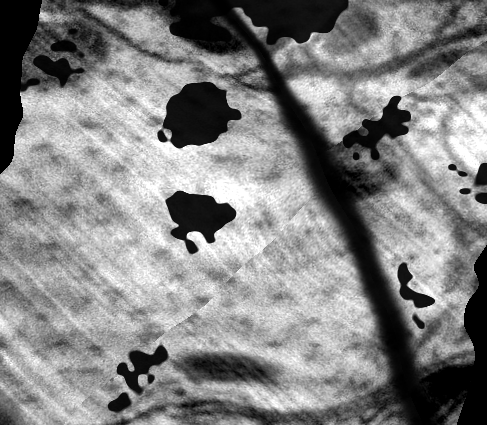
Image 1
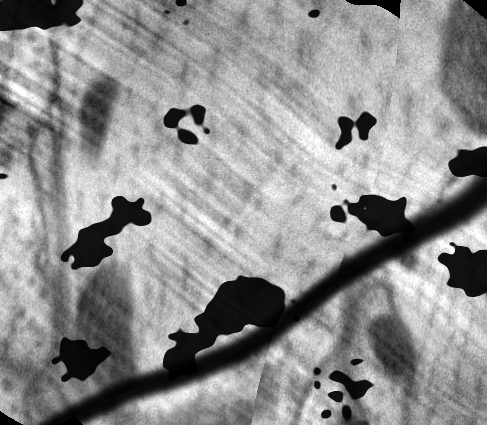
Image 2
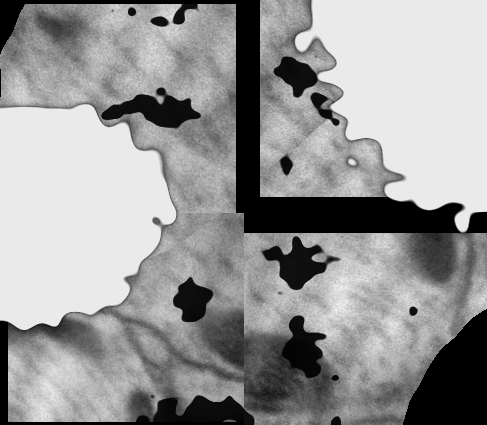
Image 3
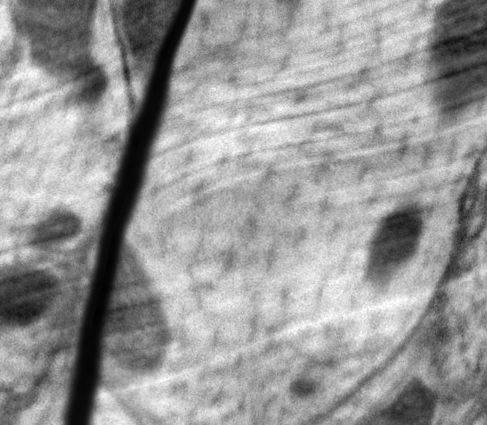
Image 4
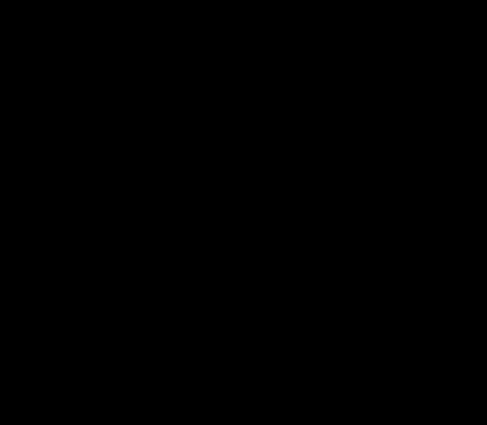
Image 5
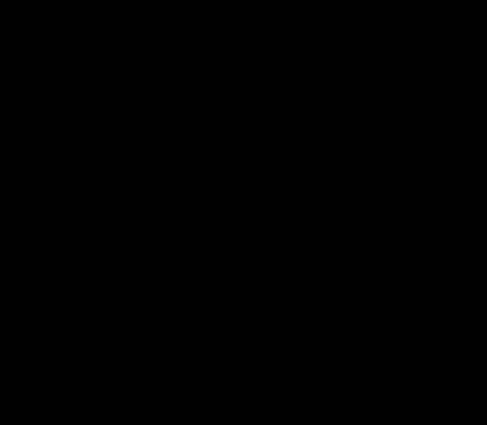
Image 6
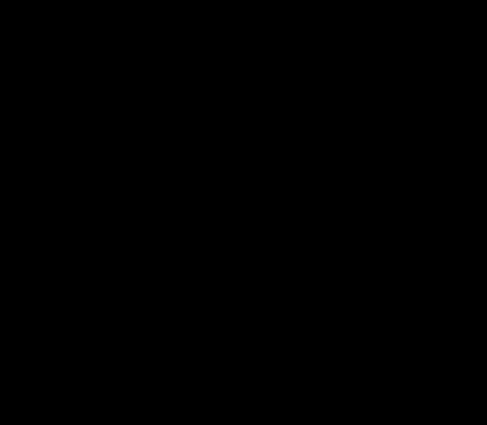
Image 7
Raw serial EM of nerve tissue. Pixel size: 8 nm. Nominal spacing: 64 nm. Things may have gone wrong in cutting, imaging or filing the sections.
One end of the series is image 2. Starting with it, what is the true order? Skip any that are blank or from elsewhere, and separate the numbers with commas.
2, 1, 3, 4

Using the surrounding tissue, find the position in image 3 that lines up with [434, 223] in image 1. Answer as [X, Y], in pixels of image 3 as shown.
[381, 371]

